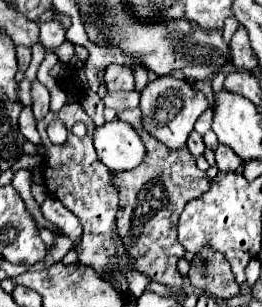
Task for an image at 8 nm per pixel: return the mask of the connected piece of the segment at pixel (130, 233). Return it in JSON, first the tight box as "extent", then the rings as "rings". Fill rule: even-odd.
{"extent":[113,108,211,290],"rings":[[[141,108],[123,110],[117,114],[119,120],[129,122],[141,136],[145,144],[145,160],[129,170],[117,172],[113,176],[113,184],[119,190],[119,212],[117,212],[117,232],[127,248],[127,252],[135,258],[135,268],[149,276],[153,282],[167,284],[171,288],[181,290],[183,278],[177,272],[177,260],[185,254],[185,248],[177,238],[177,220],[185,208],[185,204],[193,198],[199,198],[211,186],[211,178],[197,168],[195,156],[187,152],[187,146],[171,152],[161,140],[149,136],[143,128]]]}

